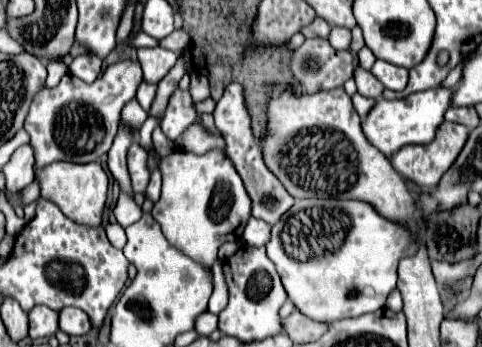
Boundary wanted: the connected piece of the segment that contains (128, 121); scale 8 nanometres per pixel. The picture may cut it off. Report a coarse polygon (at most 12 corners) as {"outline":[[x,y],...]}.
{"outline":[[130,100],[122,108],[122,124],[136,134],[148,112],[138,100]]}

